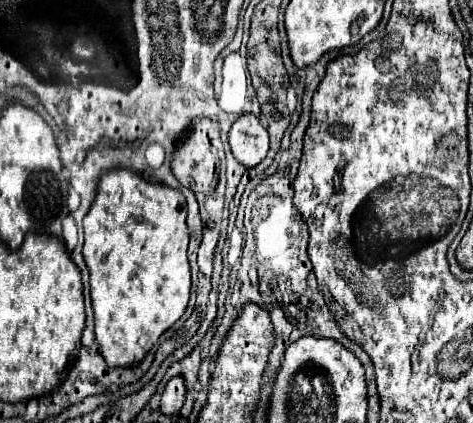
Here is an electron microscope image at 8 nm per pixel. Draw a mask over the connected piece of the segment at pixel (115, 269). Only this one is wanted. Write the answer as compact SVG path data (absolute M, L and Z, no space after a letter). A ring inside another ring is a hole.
M110 168L108 172L104 172L104 176L98 182L96 188L96 196L92 200L92 206L84 218L84 234L86 234L86 242L84 242L84 260L86 266L90 270L90 294L92 294L92 308L94 308L94 326L96 326L96 342L98 342L98 350L102 354L102 358L106 360L106 364L110 366L132 366L138 364L138 360L144 358L144 354L151 350L156 344L158 338L172 328L180 316L186 312L188 306L188 298L190 298L190 264L186 258L186 250L188 250L188 226L186 226L186 214L188 214L188 206L186 206L186 198L182 196L182 192L168 188L164 184L150 184L148 180L142 178L140 172L132 170L132 168ZM140 336L146 336L146 344L140 346Z

